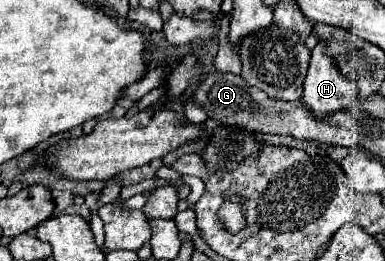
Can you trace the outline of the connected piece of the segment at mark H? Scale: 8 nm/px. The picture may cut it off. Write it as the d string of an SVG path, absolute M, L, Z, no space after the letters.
M318 43L312 49L312 59L308 75L304 81L302 101L316 117L336 113L348 107L358 93L358 83L348 79L336 65L336 61L326 55L326 45Z

